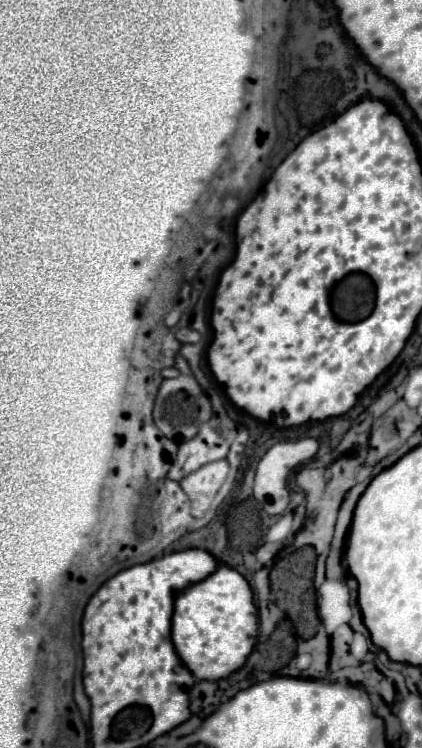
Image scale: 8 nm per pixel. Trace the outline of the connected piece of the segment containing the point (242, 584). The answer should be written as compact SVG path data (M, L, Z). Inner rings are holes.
M220 565L208 579L176 597L172 617L174 647L196 679L216 681L238 671L256 645L258 609L248 581L232 567Z

